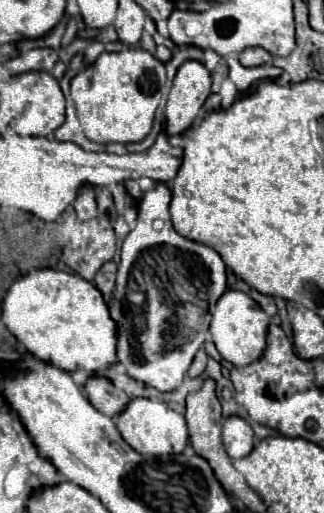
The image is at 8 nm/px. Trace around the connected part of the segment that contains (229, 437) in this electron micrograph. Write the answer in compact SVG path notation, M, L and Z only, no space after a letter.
M227 417L223 421L223 443L231 459L241 459L255 449L255 435L251 425L241 417Z

